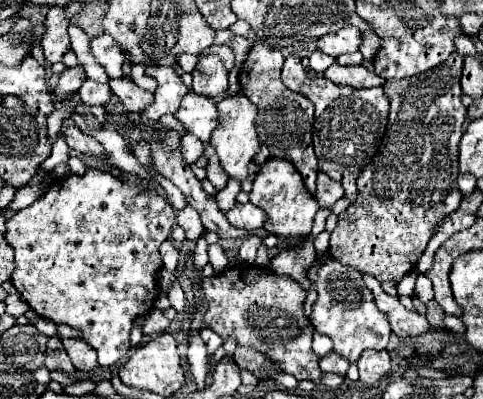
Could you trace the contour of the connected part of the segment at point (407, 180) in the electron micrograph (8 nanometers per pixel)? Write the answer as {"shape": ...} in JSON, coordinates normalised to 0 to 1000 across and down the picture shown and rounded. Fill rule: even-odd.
{"shape":[[[934,135],[921,160],[909,170],[872,180],[839,201],[805,201],[793,226],[810,256],[805,306],[797,346],[768,396],[768,406],[747,426],[739,446],[739,501],[702,536],[702,561],[685,581],[685,642],[714,667],[727,667],[743,682],[772,687],[785,707],[810,702],[826,707],[843,682],[851,682],[884,622],[884,607],[896,591],[901,566],[954,511],[954,481],[946,471],[946,376],[959,341],[959,306],[967,296],[963,266],[954,261],[954,165],[959,140]]]}

